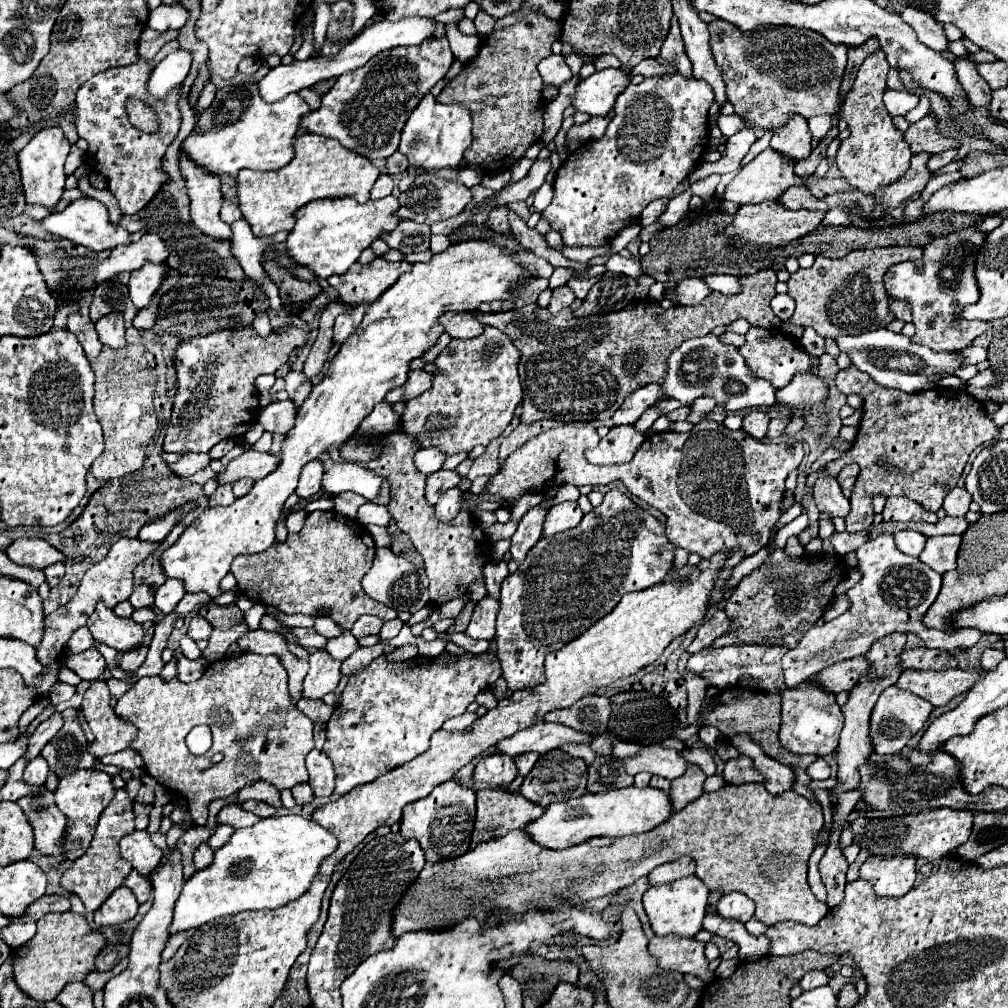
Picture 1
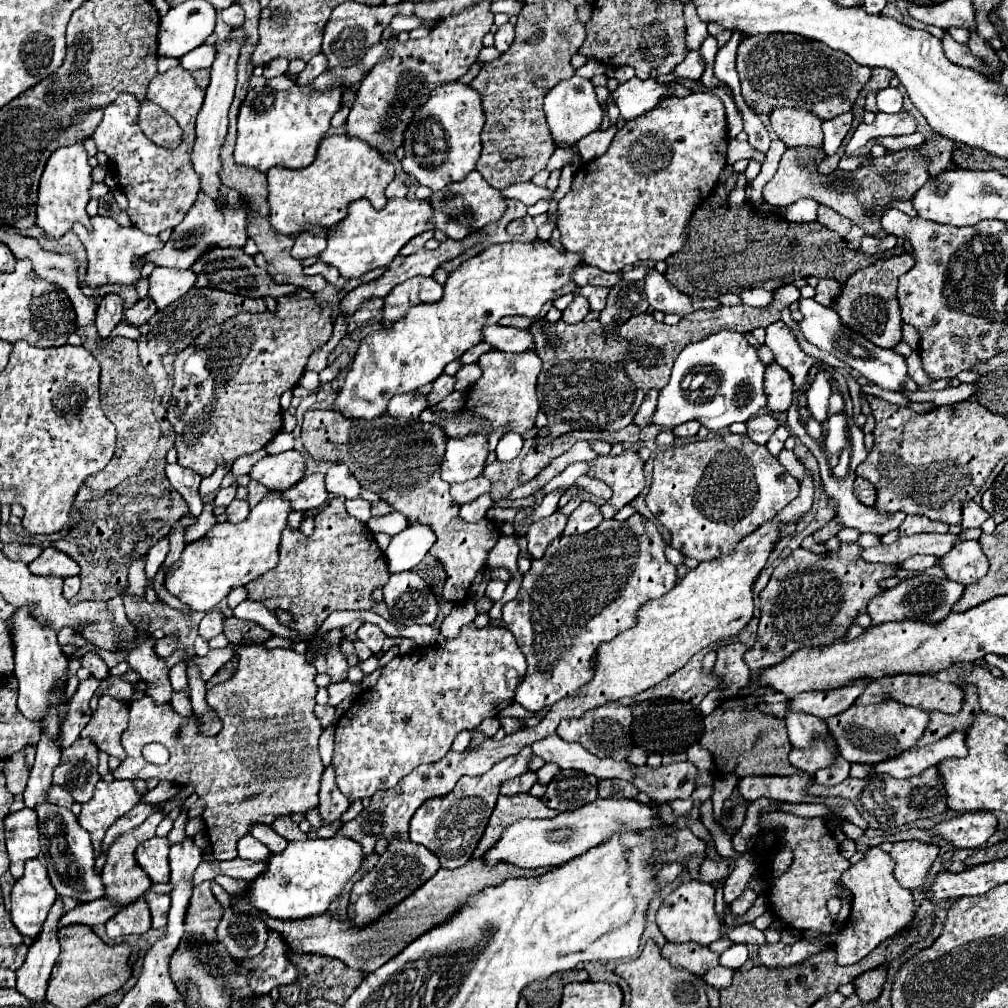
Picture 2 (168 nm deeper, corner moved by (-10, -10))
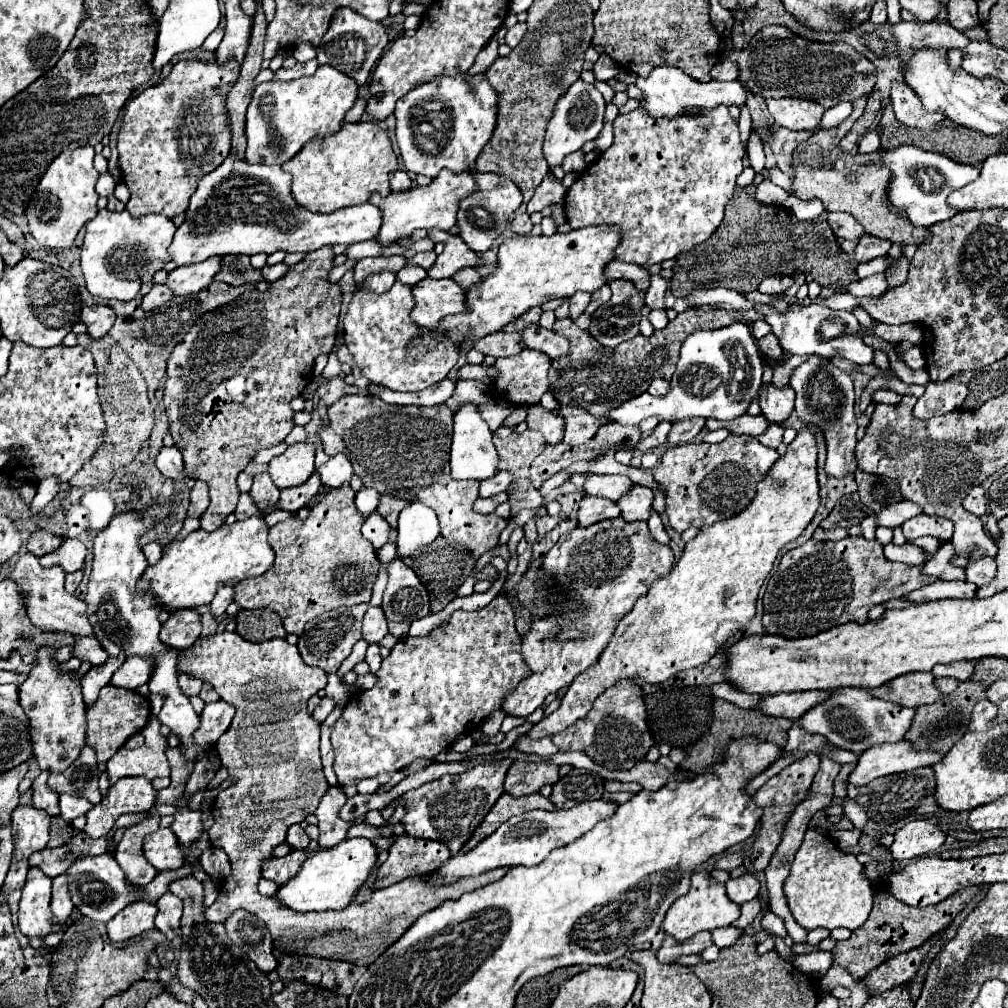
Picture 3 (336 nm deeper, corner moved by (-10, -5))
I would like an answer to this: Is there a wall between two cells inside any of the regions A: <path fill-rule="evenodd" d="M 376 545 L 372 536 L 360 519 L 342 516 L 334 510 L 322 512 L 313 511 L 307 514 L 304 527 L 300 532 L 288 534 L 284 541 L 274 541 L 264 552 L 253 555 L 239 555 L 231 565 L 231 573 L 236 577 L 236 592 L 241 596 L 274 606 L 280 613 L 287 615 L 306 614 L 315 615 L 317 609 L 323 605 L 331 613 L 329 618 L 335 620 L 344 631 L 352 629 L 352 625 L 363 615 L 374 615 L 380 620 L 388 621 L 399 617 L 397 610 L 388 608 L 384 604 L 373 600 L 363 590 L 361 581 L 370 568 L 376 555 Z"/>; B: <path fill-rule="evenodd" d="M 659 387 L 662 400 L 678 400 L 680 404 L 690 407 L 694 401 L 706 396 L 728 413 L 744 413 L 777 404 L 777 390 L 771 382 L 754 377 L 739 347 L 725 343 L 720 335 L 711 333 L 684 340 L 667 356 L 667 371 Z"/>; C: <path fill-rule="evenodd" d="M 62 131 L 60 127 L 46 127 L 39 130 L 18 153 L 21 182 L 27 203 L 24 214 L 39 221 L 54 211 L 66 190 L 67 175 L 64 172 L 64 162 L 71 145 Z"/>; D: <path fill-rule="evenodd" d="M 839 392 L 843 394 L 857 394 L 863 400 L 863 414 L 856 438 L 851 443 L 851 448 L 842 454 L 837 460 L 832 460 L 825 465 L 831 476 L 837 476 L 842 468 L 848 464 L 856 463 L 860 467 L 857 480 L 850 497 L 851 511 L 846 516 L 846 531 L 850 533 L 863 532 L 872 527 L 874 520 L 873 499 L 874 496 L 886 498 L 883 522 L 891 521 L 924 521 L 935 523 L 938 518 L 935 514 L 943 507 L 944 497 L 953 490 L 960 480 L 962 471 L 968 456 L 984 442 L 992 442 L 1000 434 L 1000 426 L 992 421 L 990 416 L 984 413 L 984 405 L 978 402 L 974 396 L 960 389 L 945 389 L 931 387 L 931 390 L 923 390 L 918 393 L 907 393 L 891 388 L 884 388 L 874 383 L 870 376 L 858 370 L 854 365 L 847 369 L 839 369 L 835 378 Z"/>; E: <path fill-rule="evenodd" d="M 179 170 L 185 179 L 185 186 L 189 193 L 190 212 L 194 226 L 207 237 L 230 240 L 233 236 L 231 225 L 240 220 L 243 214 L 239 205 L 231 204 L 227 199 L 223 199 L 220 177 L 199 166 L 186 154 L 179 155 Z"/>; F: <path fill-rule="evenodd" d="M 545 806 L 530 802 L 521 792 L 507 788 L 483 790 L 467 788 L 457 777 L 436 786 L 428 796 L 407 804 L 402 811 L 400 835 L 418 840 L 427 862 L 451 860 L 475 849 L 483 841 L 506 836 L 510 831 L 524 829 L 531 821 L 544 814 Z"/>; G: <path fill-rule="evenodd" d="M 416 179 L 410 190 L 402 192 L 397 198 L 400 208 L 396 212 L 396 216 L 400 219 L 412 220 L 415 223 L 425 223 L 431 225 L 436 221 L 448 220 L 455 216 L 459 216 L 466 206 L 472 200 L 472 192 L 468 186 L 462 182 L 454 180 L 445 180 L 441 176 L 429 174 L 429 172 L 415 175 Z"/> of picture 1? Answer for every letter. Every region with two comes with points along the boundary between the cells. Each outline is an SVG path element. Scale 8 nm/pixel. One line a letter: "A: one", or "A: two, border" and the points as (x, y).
A: one
B: one
C: two, border (27, 204), (36, 203), (52, 211)
D: two, border (887, 499), (892, 495), (902, 495), (934, 513)
E: two, border (223, 199), (218, 214), (230, 225)
F: two, border (477, 790), (474, 821), (468, 844), (469, 848)
G: one

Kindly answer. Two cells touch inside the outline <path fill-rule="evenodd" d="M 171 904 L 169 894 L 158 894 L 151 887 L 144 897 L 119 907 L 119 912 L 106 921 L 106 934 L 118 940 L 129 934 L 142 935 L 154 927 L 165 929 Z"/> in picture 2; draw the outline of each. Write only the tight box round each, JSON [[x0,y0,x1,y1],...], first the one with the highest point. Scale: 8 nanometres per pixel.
[[144,887,171,929],[105,897,151,940]]

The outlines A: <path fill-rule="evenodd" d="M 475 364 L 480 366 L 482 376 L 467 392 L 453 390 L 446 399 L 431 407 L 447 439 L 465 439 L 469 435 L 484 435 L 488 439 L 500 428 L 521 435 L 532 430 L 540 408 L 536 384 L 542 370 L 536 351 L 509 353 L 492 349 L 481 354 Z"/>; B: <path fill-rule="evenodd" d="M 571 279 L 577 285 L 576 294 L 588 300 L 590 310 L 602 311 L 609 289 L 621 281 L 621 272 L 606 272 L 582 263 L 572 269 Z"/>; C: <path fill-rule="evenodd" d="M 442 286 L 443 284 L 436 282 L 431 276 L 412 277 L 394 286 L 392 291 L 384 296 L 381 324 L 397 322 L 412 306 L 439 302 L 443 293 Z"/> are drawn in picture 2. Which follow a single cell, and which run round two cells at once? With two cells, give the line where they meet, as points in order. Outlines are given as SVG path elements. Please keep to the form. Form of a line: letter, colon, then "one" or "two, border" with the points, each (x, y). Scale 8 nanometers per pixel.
A: two, border (466, 392), (462, 406), (456, 411), (440, 409), (434, 412)
B: two, border (577, 288), (586, 284), (609, 288)
C: one

